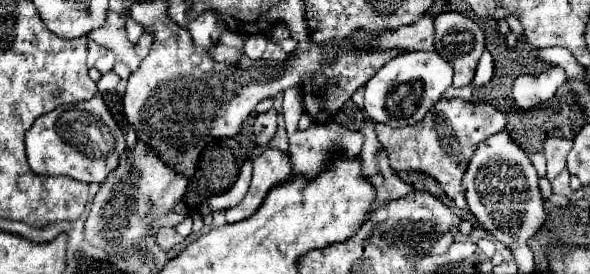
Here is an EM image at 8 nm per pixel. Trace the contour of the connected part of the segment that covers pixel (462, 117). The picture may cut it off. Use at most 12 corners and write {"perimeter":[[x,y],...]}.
{"perimeter":[[444,97],[414,127],[374,123],[394,171],[424,171],[468,211],[462,177],[502,131],[490,103]]}

